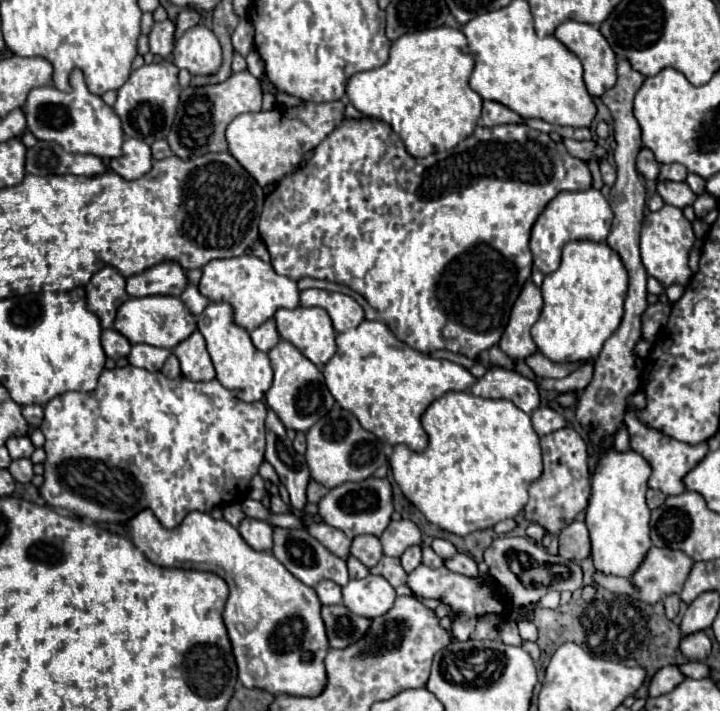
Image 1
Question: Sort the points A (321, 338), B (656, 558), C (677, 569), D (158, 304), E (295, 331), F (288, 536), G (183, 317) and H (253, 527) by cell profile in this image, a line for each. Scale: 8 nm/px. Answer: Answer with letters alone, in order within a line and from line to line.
A E
B C
D G
F
H

